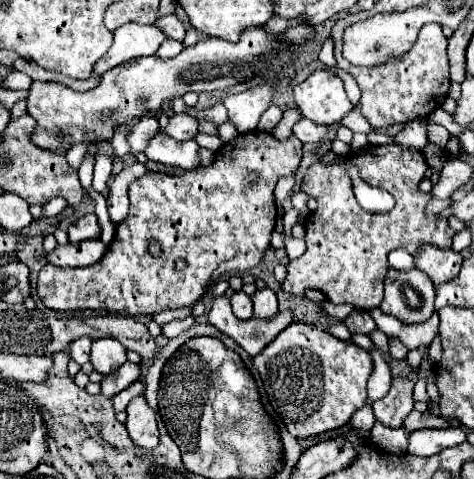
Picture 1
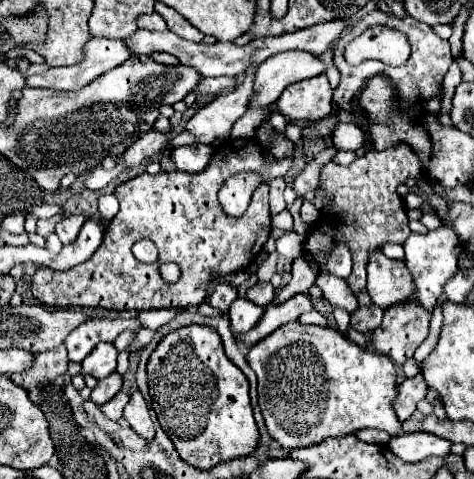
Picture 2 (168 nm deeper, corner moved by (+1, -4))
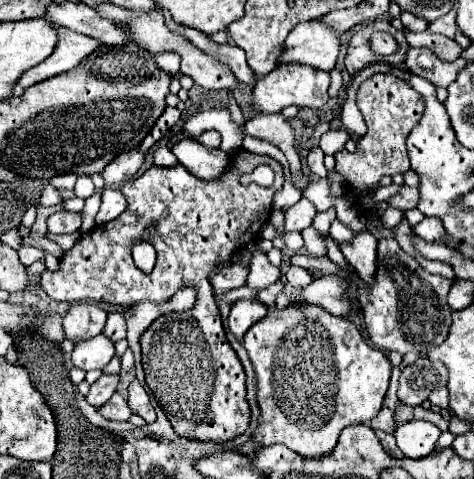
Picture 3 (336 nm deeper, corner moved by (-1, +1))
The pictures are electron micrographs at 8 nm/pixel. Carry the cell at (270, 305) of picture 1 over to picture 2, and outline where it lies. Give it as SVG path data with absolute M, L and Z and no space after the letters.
M256 283L252 289L248 289L246 297L258 307L268 307L274 301L274 287L270 283Z

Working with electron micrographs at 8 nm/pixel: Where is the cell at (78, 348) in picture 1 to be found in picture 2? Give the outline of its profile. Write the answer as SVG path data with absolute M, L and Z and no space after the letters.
M90 319L76 327L66 337L68 359L80 363L100 341L114 341L124 329L128 329L126 319Z

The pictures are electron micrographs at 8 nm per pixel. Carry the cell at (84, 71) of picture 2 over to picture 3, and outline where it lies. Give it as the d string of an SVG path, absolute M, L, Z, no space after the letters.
M58 26L58 34L60 34L60 38L58 38L54 52L46 60L36 64L36 68L30 68L28 72L24 72L24 76L20 76L20 80L18 80L18 86L28 88L50 76L68 72L74 66L78 66L80 60L84 60L88 54L92 54L98 46L102 46L98 40L72 32L64 26Z

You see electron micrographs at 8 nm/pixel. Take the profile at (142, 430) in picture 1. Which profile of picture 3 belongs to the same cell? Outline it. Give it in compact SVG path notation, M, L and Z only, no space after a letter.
M132 380L128 386L128 406L132 408L134 414L142 416L148 424L156 420L156 412L154 412L154 406L150 404L150 396L138 380Z

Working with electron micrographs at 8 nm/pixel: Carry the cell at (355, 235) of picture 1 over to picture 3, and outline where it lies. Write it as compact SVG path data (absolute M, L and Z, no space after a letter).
M388 72L388 74L370 76L358 88L356 102L366 120L368 132L364 138L356 142L354 152L340 150L334 154L334 158L336 158L336 170L346 176L346 192L356 196L356 200L362 200L368 198L370 192L374 192L380 186L378 182L382 178L404 174L410 168L406 138L424 114L424 100L406 80L392 76Z

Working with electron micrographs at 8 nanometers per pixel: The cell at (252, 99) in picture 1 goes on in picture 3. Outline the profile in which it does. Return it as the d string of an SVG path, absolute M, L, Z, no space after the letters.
M322 20L298 24L286 38L286 50L280 64L302 62L312 68L330 72L340 56L342 36Z

